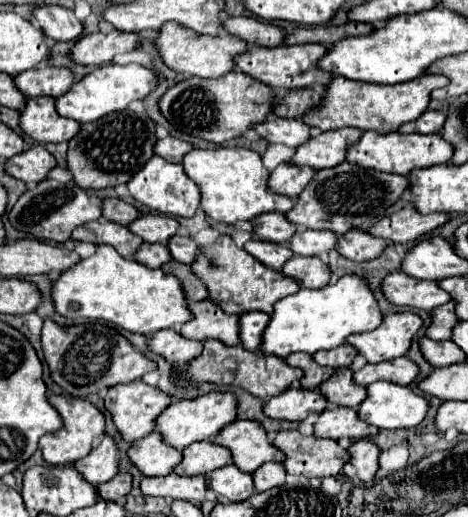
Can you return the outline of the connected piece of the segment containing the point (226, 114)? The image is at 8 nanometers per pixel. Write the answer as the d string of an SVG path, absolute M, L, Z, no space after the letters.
M230 71L216 79L182 79L160 97L158 107L168 123L176 129L220 145L224 141L240 137L246 129L264 121L270 115L270 101L274 101L270 87L246 77L246 73Z

